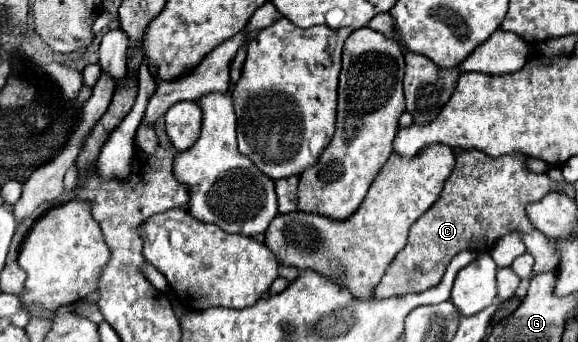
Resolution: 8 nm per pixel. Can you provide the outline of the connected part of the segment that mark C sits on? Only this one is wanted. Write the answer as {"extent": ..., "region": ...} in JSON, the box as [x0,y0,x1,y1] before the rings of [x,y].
{"extent":[374,150,558,298],"region":[[[464,150],[456,158],[456,166],[446,180],[440,198],[412,224],[408,244],[390,262],[380,284],[374,288],[374,296],[390,298],[408,292],[424,292],[442,280],[446,266],[458,252],[490,252],[498,238],[514,230],[522,232],[528,252],[536,258],[534,268],[540,272],[552,272],[558,264],[556,248],[550,238],[532,228],[524,212],[526,204],[542,200],[550,192],[552,182],[546,174],[526,170],[524,162],[524,156],[490,158],[478,150]]]}

